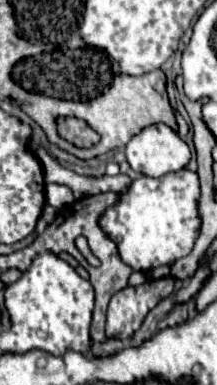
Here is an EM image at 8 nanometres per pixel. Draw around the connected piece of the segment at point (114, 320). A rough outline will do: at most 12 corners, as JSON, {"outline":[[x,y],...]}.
{"outline":[[173,277],[127,285],[107,309],[107,337],[131,337],[175,289]]}

